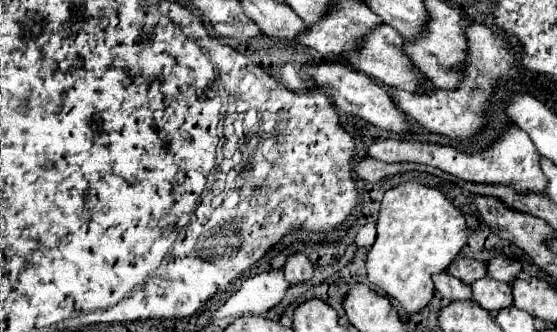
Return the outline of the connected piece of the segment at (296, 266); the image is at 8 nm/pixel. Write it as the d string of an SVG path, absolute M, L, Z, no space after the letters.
M293 252L287 256L283 270L285 270L285 278L289 284L307 282L313 274L313 262L309 260L309 256L305 252Z

